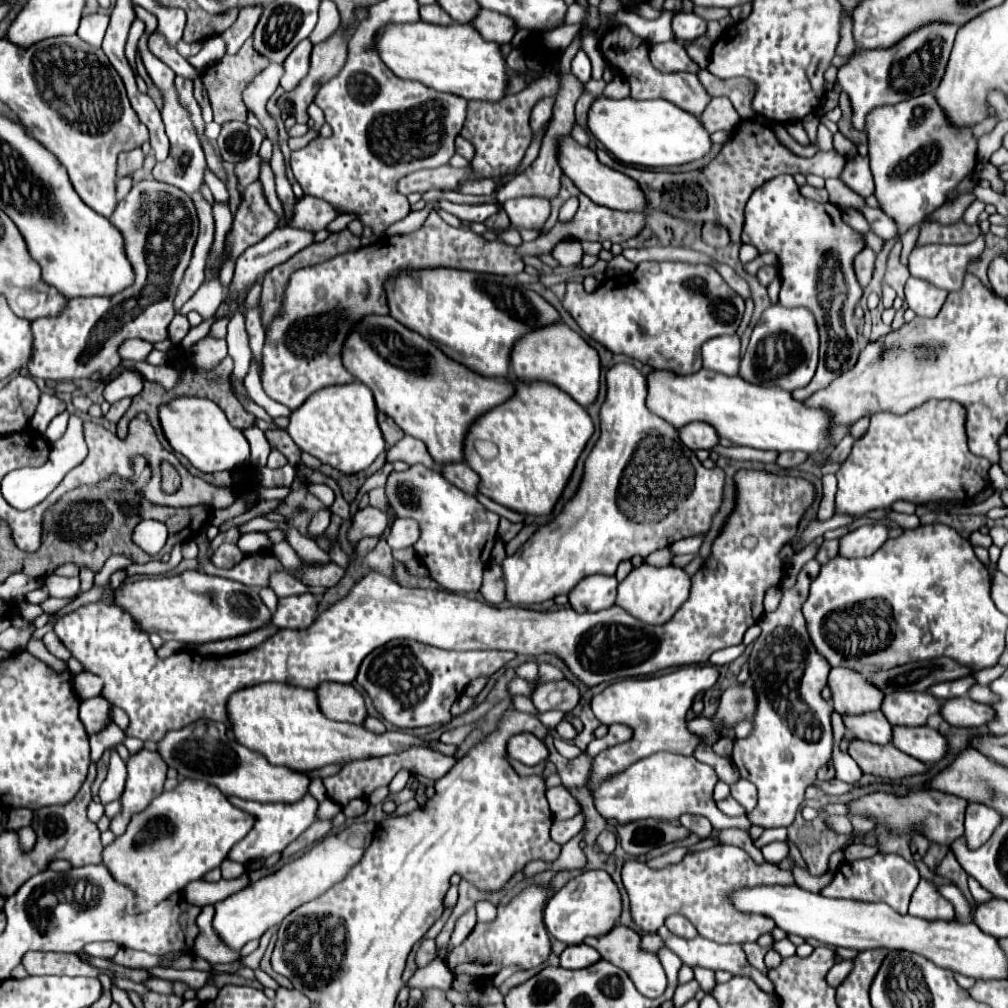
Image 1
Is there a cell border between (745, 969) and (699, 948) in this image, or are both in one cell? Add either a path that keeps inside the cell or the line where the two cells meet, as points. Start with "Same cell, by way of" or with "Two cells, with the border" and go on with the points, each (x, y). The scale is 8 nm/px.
Same cell, by way of (721, 959)

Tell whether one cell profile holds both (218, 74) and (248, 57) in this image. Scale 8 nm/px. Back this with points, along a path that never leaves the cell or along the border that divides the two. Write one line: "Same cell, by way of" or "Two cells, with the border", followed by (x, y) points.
Same cell, by way of (234, 73)

